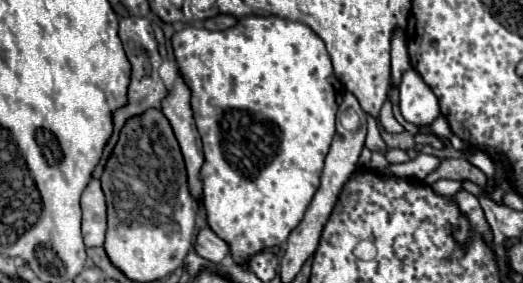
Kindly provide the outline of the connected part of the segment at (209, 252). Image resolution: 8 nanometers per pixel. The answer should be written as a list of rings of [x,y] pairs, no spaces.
[[[203,229],[199,235],[197,235],[197,243],[195,243],[195,253],[213,261],[213,263],[221,263],[225,257],[231,255],[229,251],[229,245],[217,237],[211,229]]]

